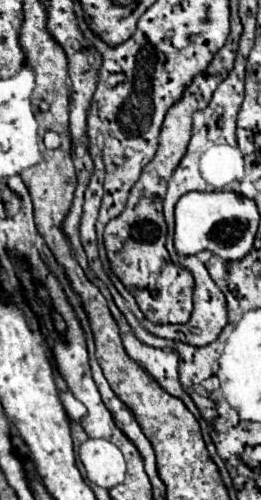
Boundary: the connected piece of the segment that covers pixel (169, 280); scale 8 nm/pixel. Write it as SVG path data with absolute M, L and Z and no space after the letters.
M215 70L197 74L183 92L183 98L171 106L159 134L159 148L155 158L143 168L141 178L131 188L125 210L105 226L103 234L111 270L135 296L145 318L155 324L185 324L193 312L193 276L189 270L175 270L175 264L165 250L167 226L163 220L161 202L165 198L167 182L191 140L191 114L203 110L209 104L213 92L209 78L213 78L213 74Z

